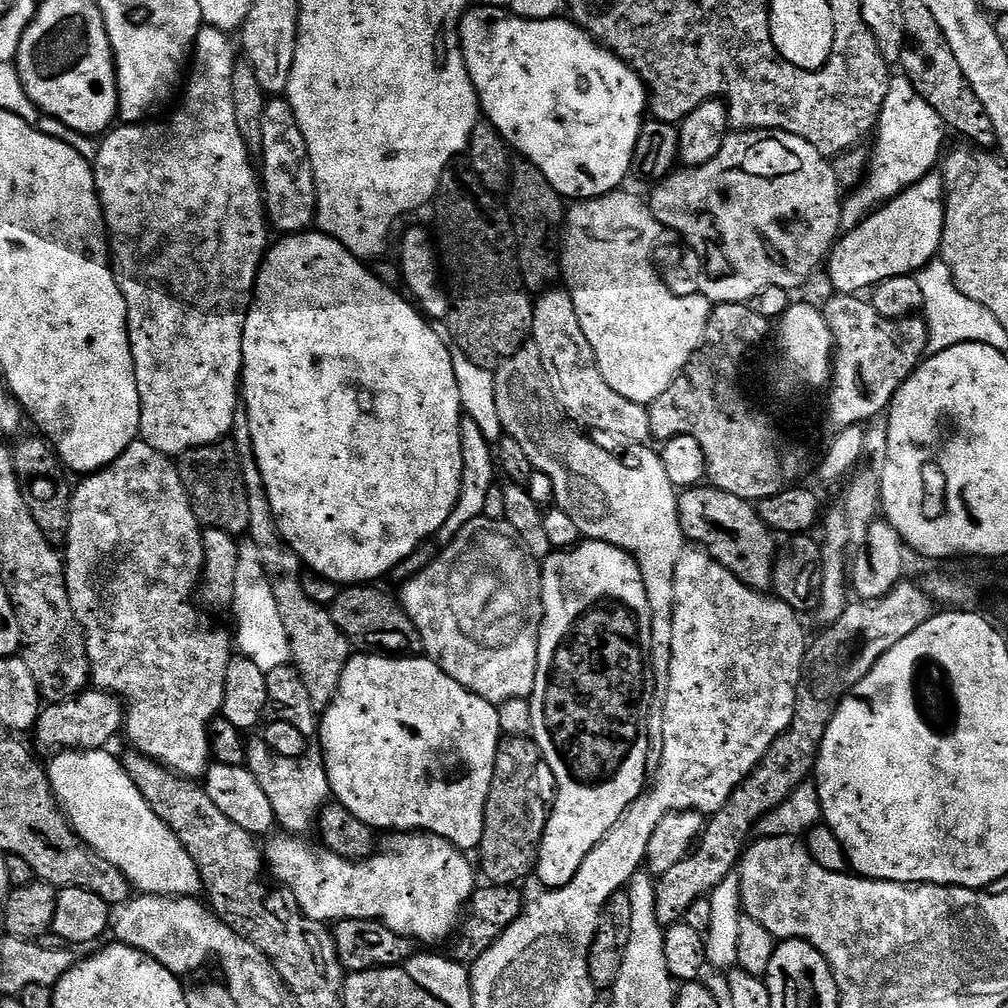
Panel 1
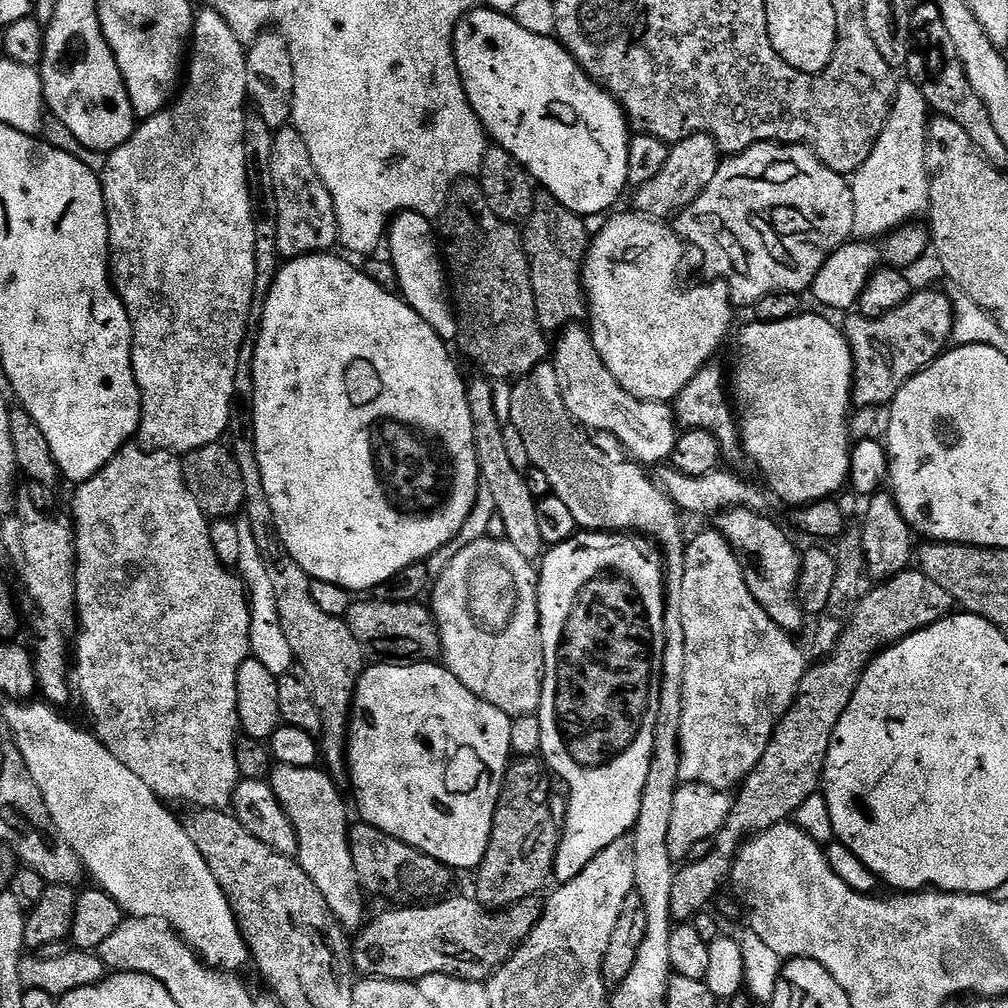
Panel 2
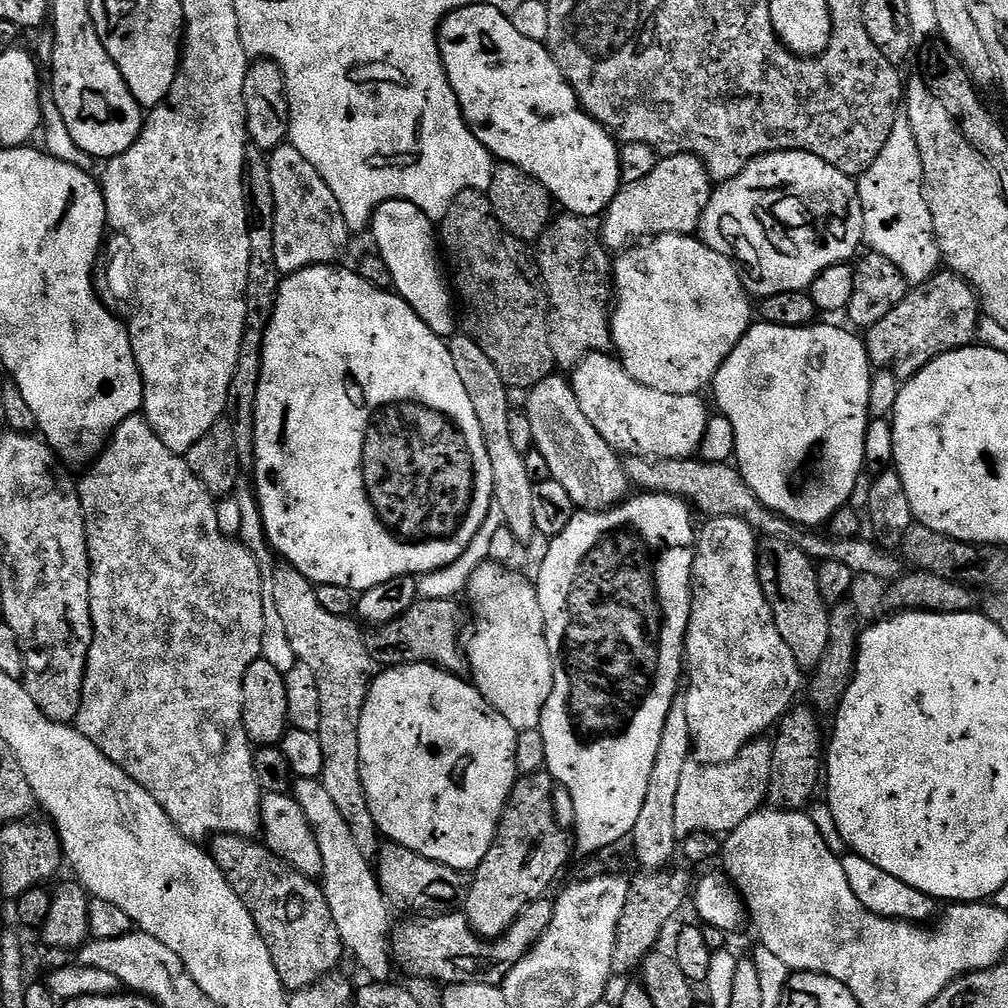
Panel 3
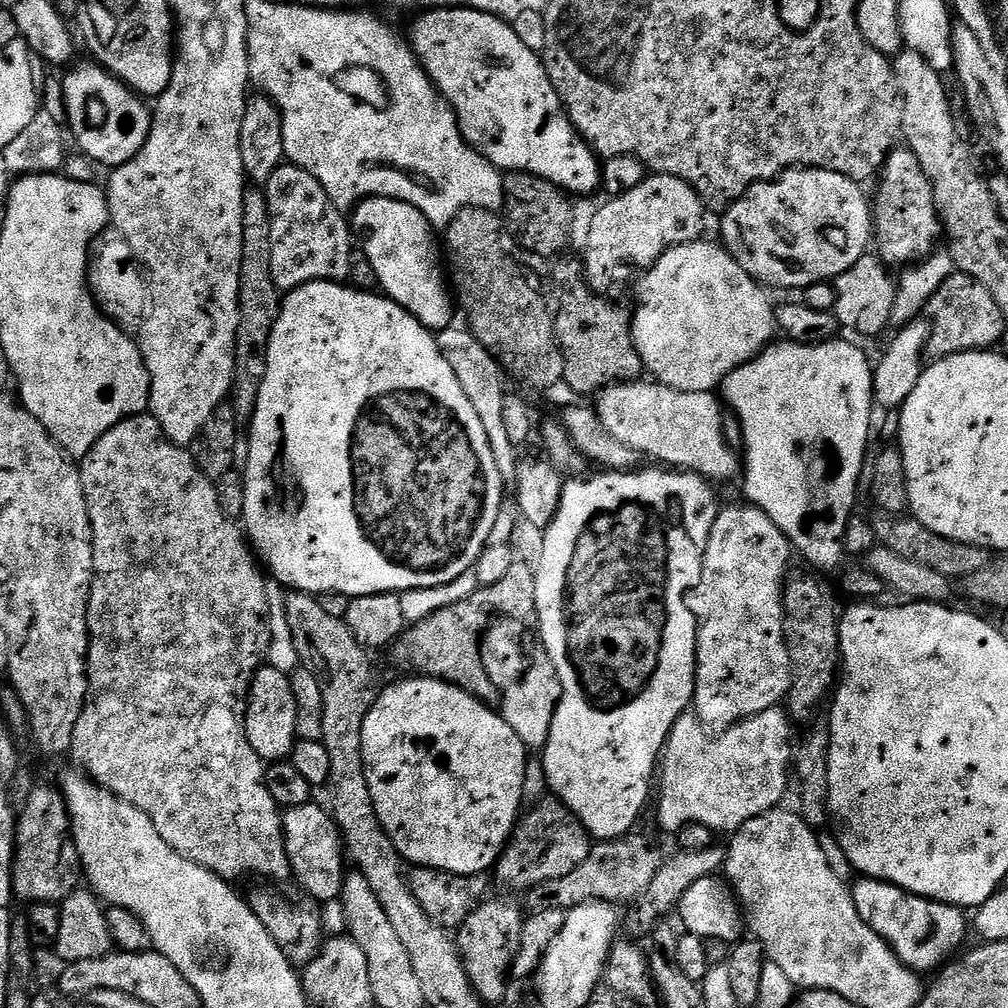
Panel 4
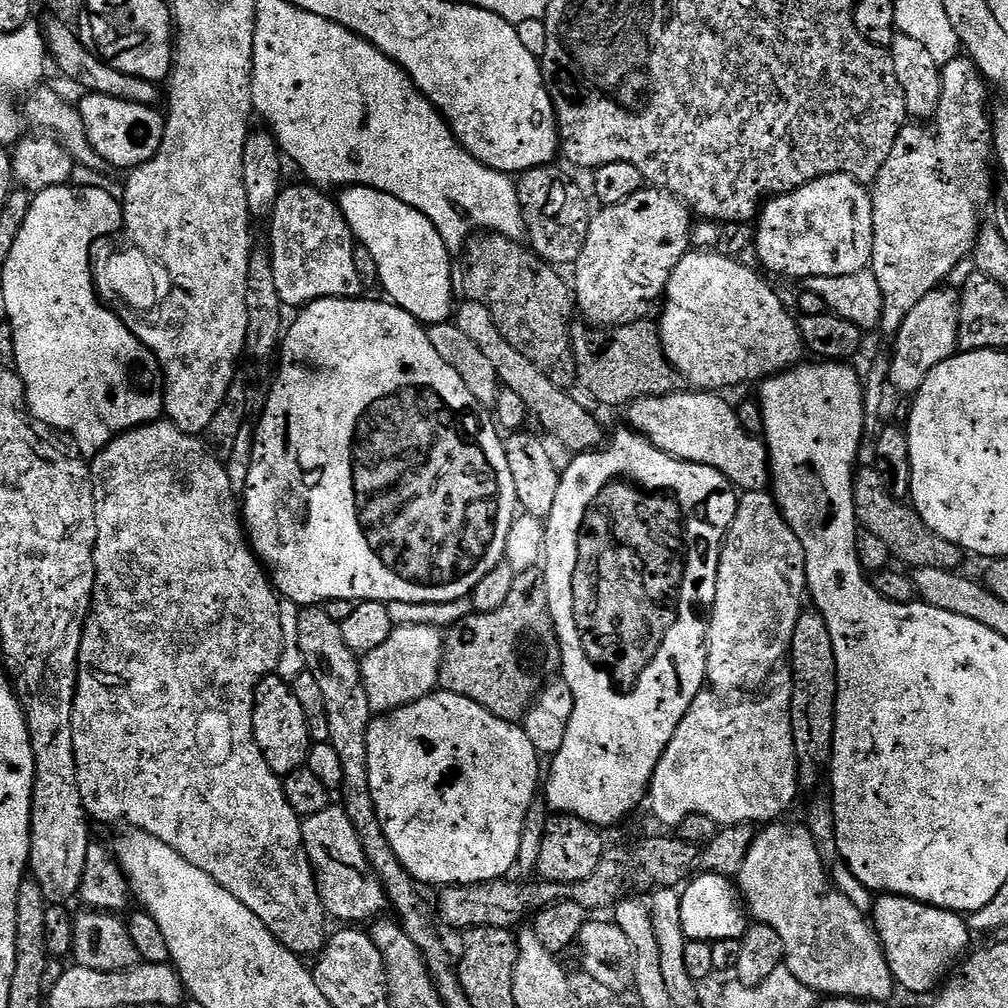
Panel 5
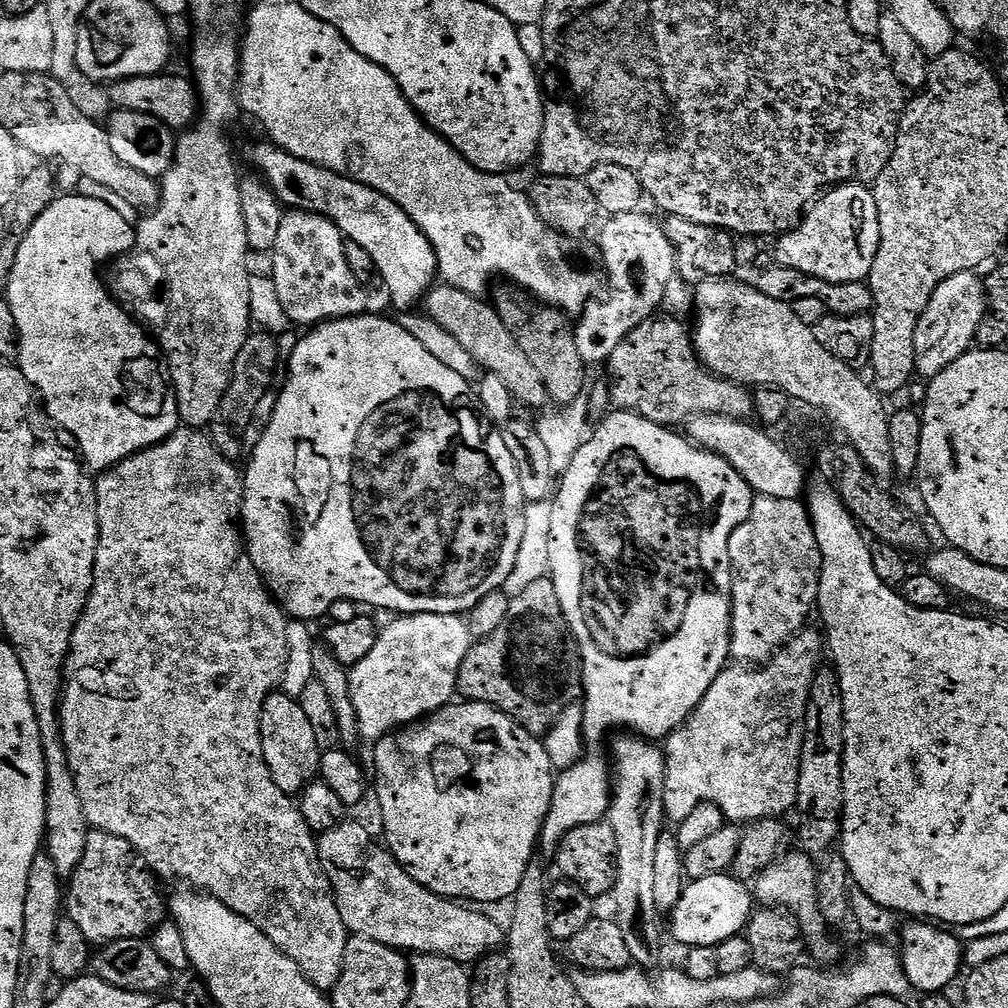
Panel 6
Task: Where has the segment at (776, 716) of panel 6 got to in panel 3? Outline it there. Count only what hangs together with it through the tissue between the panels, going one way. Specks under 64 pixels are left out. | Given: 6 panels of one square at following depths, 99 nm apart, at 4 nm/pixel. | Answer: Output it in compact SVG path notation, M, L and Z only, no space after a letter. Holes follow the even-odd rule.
M757 738L752 743L747 744L740 752L740 757L731 760L729 764L702 764L699 760L689 759L688 764L682 766L682 776L678 778L678 794L674 797L674 830L677 837L685 838L696 831L711 832L715 834L727 834L733 832L739 824L746 822L748 816L754 815L755 812L761 811L762 805L768 799L768 787L770 786L770 778L772 777L772 746L767 739Z

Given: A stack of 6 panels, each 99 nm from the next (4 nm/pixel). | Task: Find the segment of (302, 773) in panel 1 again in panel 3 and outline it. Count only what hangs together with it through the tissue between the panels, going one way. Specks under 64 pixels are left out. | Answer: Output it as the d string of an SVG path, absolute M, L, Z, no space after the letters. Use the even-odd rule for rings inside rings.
M297 779L290 792L298 806L302 806L302 814L306 814L314 830L314 838L318 838L318 850L322 853L324 897L330 906L330 914L334 914L334 926L338 926L340 941L366 970L369 979L377 983L389 981L394 969L390 924L388 928L390 905L376 880L376 870L369 853L358 850L358 842L354 842L351 836L350 826L346 826L338 806L330 799L330 793L320 780Z

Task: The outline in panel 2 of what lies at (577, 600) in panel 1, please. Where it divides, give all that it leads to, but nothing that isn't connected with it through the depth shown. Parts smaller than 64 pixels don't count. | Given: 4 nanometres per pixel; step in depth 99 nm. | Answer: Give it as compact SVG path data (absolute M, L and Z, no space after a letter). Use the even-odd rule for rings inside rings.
M580 530L566 542L553 544L543 553L542 563L538 568L538 587L540 589L540 651L544 658L544 685L538 711L541 722L539 755L557 777L560 775L568 783L568 813L562 816L560 845L552 867L555 883L562 885L573 880L578 874L582 874L582 870L586 870L586 866L599 852L606 850L606 846L625 839L636 827L638 810L642 806L642 790L646 790L646 774L650 774L654 730L660 705L666 565L657 545L643 534Z

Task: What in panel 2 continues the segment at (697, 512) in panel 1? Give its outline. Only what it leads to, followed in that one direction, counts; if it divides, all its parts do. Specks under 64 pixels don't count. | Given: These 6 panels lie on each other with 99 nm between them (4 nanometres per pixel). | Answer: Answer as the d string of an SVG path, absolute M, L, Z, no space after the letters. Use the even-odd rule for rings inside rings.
M730 508L715 517L714 528L727 538L728 545L739 556L746 586L762 610L770 614L772 621L783 632L797 634L803 630L806 619L806 613L796 597L801 553L796 552L791 538L770 517L771 515L762 512L754 512L751 508Z

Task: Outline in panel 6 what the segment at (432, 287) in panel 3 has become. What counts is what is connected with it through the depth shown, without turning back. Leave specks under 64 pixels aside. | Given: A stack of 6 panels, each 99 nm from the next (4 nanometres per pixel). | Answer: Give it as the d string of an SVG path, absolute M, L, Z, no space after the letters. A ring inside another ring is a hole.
M271 142L263 143L249 150L248 160L257 168L253 169L272 189L285 209L317 212L333 220L344 237L358 242L358 246L370 254L376 267L376 276L384 279L389 298L400 310L411 309L419 300L421 303L425 299L438 276L436 255L426 234L418 230L410 214L406 214L398 202L386 198L386 194L362 182L354 182L302 158L294 158L294 154L283 152Z

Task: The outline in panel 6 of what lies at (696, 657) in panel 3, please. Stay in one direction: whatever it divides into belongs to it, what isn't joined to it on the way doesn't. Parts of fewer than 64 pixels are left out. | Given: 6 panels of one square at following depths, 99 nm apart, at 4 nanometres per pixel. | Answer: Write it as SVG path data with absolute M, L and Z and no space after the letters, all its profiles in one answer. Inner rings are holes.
M756 496L746 522L739 524L728 540L728 553L732 559L732 637L728 650L733 661L759 666L771 660L777 650L783 648L807 625L804 623L808 615L811 612L813 615L817 607L820 551L807 507L800 500Z

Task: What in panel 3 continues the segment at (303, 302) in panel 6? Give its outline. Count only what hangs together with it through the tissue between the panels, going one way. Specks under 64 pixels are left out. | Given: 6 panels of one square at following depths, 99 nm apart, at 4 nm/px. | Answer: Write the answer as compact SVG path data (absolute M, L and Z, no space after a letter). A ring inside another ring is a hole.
M291 142L280 144L268 156L270 170L270 186L274 190L274 262L276 270L281 274L297 272L315 264L336 264L348 244L350 233L346 226L346 218L342 218L342 210L338 206L338 198L322 182L322 174L294 150Z

